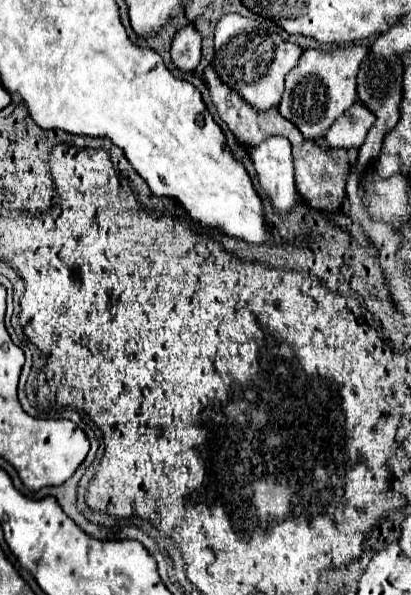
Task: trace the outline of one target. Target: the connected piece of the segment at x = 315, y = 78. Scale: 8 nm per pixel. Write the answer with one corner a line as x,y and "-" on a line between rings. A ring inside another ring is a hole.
364,45
338,47
328,53
322,49
306,49
298,61
298,65
286,75
286,91
278,105
278,111
292,121
300,133
318,141
330,129
336,117
348,111
356,101
356,77
360,69
360,61
366,57
368,49
-
330,107
330,109
328,109

